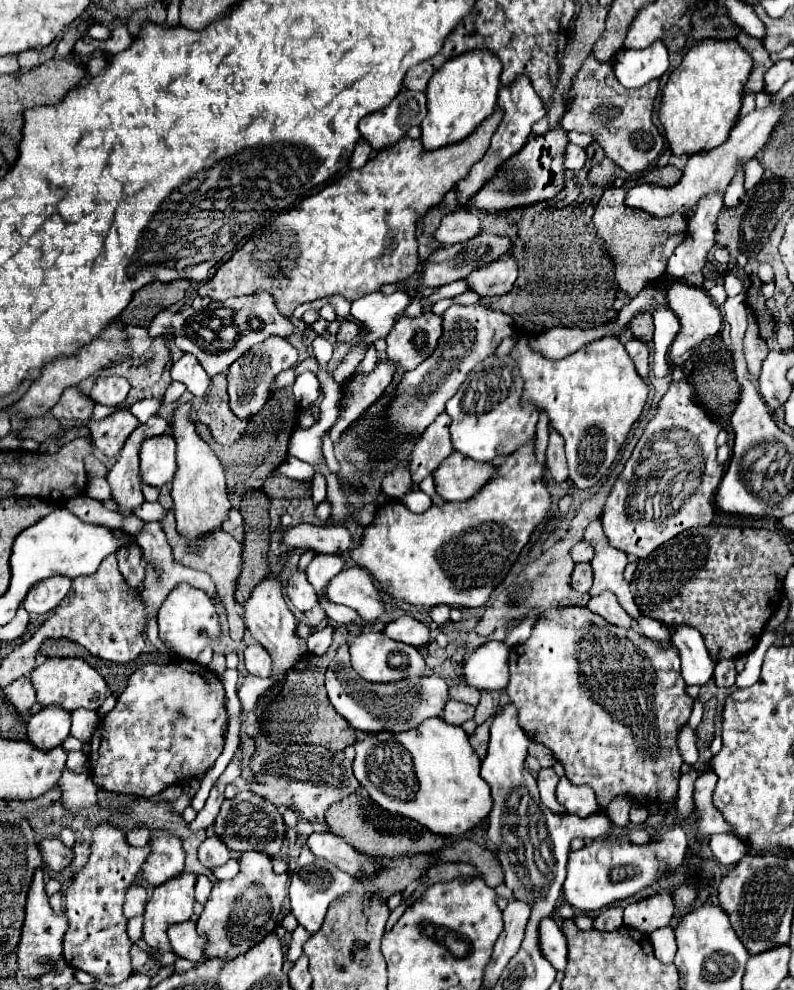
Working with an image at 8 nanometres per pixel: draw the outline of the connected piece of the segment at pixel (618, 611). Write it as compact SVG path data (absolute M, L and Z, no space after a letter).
M604 591L602 595L590 597L588 609L594 611L594 613L598 613L608 623L614 623L618 627L630 627L632 625L630 615L622 609L622 605L618 603L618 597L612 591Z

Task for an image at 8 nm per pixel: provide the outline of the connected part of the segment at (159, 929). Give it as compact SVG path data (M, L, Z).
M182 873L176 875L174 879L158 885L150 897L150 901L146 903L146 911L144 911L144 941L160 951L160 957L156 959L156 963L160 965L172 965L176 961L176 953L172 953L168 937L166 937L166 929L172 923L182 923L188 921L192 917L192 905L194 905L194 883L196 883L196 875L194 873Z

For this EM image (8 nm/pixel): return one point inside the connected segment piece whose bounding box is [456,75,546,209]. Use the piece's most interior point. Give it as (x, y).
(521, 107)

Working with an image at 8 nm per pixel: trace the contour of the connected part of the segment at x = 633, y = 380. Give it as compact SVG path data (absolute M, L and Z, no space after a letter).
M516 335L510 357L518 363L518 369L524 379L522 405L534 405L538 411L546 413L550 419L550 427L556 429L566 441L566 459L572 483L578 489L588 489L596 485L608 473L622 443L628 437L628 431L640 417L642 407L648 399L648 387L644 379L636 373L630 355L626 355L624 343L618 337L602 337L598 341L582 345L582 349L572 353L572 361L552 361L534 351L530 347L528 337Z

